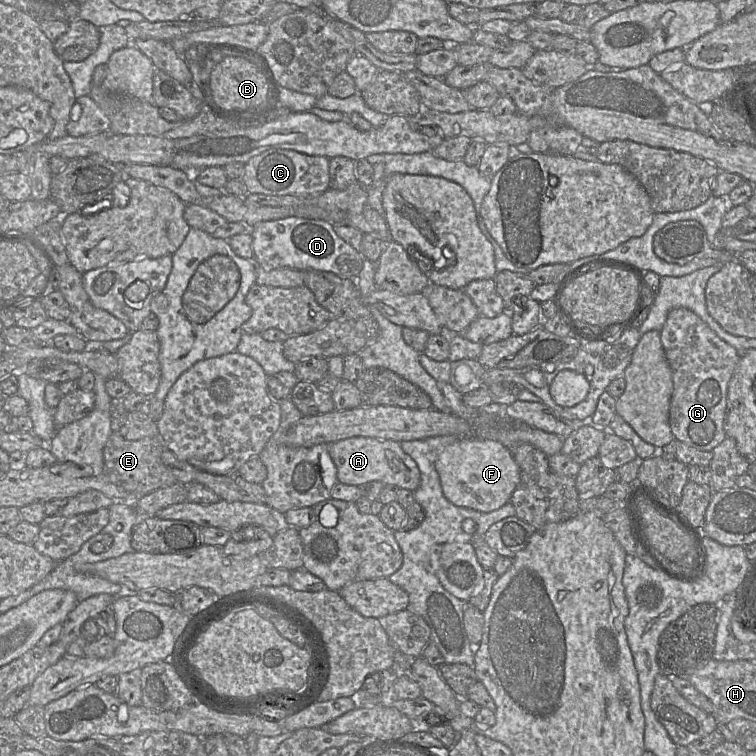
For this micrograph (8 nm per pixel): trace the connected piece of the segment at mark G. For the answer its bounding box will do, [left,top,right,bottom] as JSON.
[660,309,740,451]

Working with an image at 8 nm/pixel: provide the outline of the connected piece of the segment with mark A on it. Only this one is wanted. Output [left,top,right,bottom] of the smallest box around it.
[328,436,421,491]

